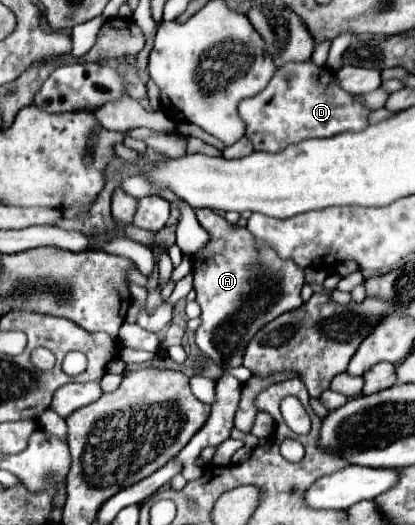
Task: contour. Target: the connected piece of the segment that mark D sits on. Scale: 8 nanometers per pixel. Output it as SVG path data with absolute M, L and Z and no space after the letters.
M310 61L302 63L286 63L282 65L272 81L266 85L266 89L250 99L244 99L238 105L238 113L242 121L246 123L246 137L252 141L254 151L266 151L266 153L278 153L284 151L292 143L300 143L304 139L312 137L334 137L338 133L346 131L362 131L368 125L368 115L372 113L370 107L362 107L362 99L356 95L348 95L338 87L334 73L328 67L318 67Z

